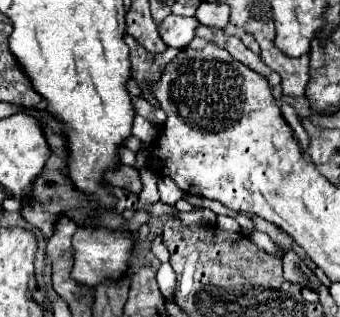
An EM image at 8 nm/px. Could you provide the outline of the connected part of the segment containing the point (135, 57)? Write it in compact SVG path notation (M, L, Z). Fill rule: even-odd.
M125 34L125 44L129 46L129 62L131 62L131 78L137 82L141 90L141 98L145 98L151 106L159 106L157 98L151 92L151 86L159 80L165 64L171 64L171 60L183 50L183 48L167 48L163 54L149 54L141 44L133 40L133 36Z

